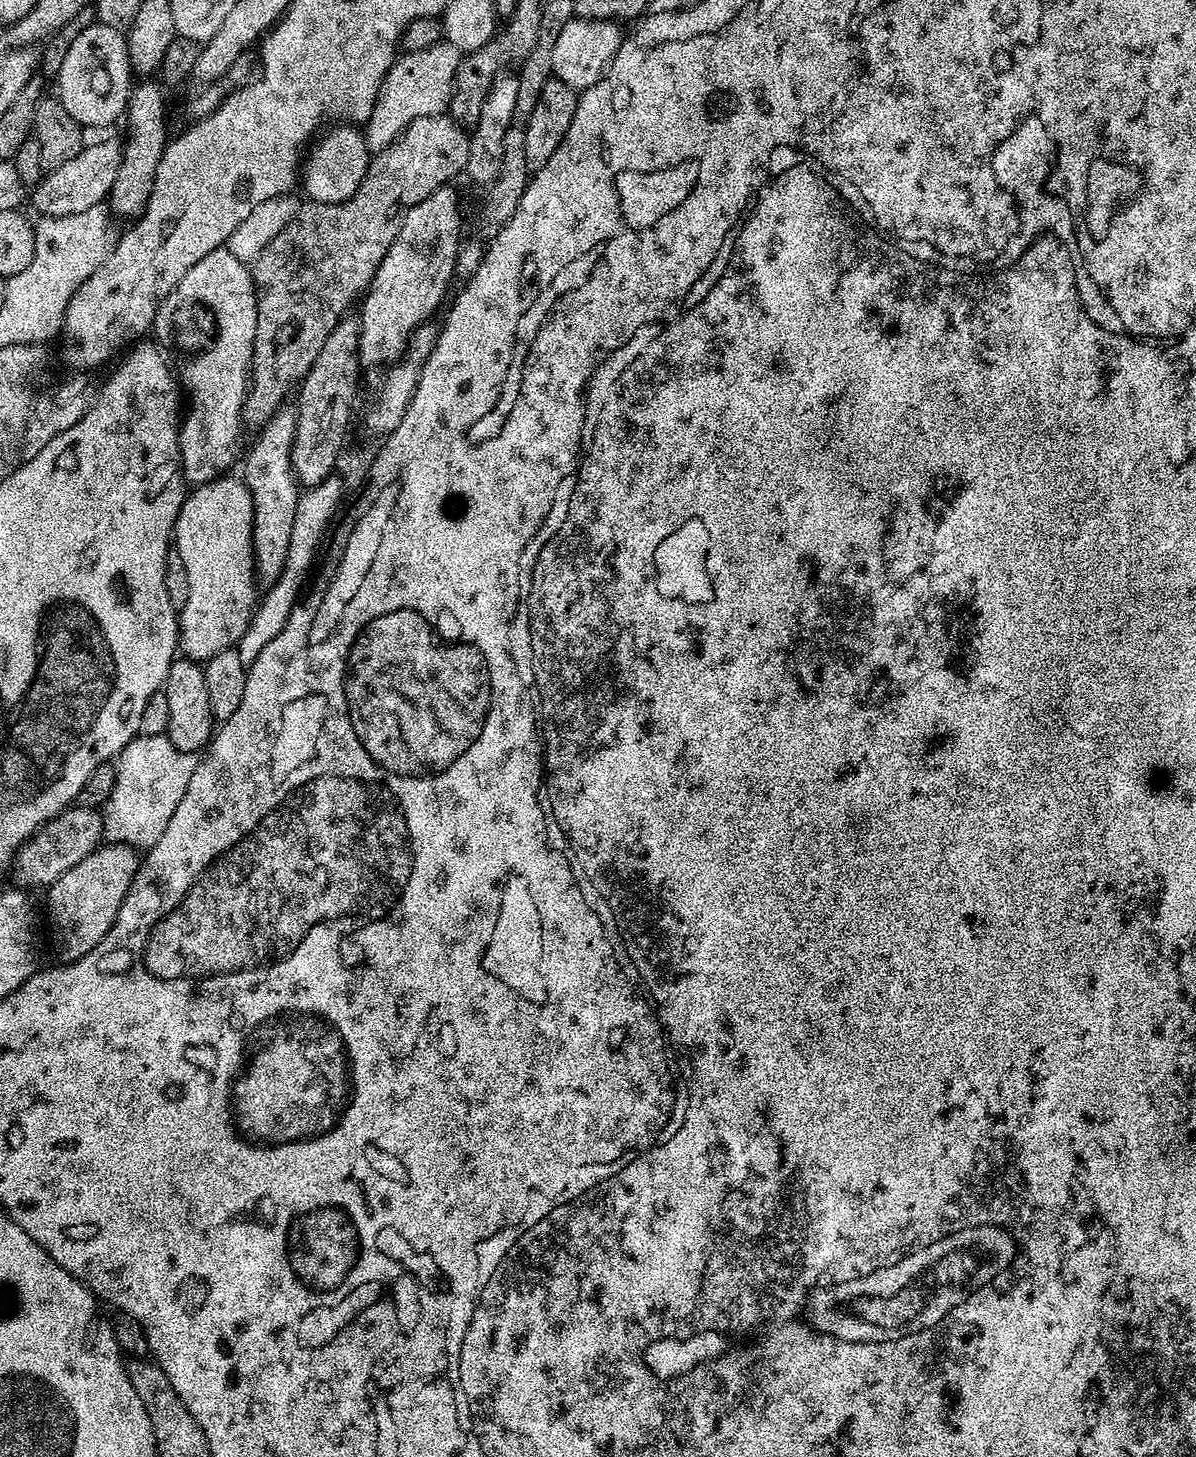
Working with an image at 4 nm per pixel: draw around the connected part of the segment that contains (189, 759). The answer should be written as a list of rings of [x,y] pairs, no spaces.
[[[138,734],[115,757],[116,785],[104,804],[104,840],[114,844],[129,844],[137,850],[154,847],[158,838],[170,826],[186,786],[198,763],[197,753],[179,752],[169,742],[167,735],[146,736]]]

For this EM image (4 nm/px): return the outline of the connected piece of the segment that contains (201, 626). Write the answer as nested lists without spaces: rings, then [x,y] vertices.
[[[225,474],[212,480],[209,484],[197,484],[184,497],[184,505],[180,507],[180,513],[176,519],[176,530],[174,533],[174,550],[182,558],[186,565],[186,574],[190,574],[190,598],[186,598],[186,606],[178,612],[178,648],[187,659],[197,662],[206,662],[214,658],[222,650],[233,647],[246,634],[246,626],[250,622],[252,613],[256,611],[258,603],[258,581],[256,578],[256,560],[252,557],[252,519],[254,518],[254,506],[252,505],[252,495],[243,479],[231,480],[231,475]]]

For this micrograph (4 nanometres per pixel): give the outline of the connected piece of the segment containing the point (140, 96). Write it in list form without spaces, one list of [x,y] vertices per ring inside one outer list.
[[[144,78],[128,94],[128,141],[123,141],[124,157],[110,193],[110,208],[117,217],[139,218],[150,202],[150,190],[154,190],[154,174],[158,170],[158,162],[162,162],[166,143],[163,91],[165,89],[155,79]]]

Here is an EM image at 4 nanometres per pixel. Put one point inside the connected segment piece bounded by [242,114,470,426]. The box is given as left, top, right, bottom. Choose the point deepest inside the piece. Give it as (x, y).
(306, 279)

